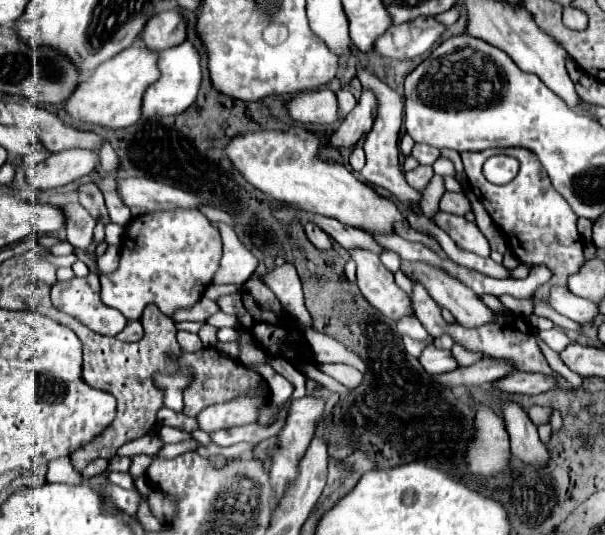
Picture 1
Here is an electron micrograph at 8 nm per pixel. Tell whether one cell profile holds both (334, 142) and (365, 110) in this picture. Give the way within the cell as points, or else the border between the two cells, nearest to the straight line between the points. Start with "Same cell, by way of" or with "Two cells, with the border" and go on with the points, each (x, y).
Same cell, by way of (352, 128)

